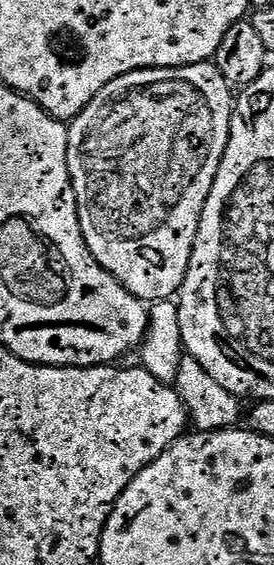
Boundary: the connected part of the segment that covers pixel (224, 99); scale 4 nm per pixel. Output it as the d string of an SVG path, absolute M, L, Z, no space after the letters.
M214 62L194 63L188 67L147 67L143 71L131 71L113 80L93 101L79 114L70 120L67 132L67 164L71 188L79 210L81 233L85 237L91 255L111 276L126 287L127 292L144 301L170 300L178 296L187 270L191 264L191 254L195 248L195 238L199 232L199 222L205 209L205 201L213 189L217 177L219 162L227 148L231 136L231 117L233 114L233 87L225 81Z

